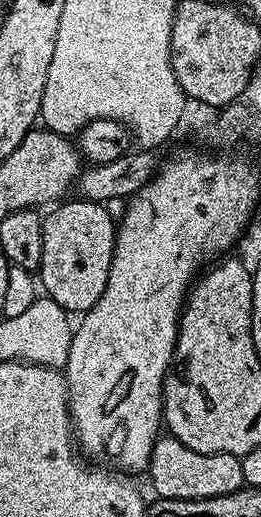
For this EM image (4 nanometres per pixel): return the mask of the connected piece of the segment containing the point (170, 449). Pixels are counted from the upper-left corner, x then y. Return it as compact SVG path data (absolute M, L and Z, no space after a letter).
M167 433L157 438L148 462L147 478L152 478L152 487L162 499L205 499L222 497L245 486L239 455L230 453L194 453L186 449L182 441Z

